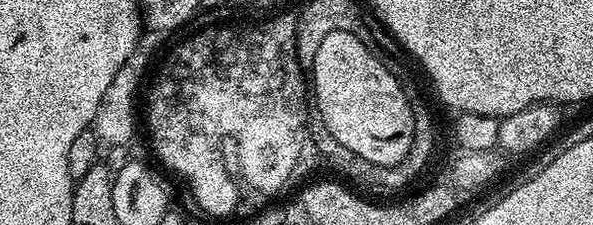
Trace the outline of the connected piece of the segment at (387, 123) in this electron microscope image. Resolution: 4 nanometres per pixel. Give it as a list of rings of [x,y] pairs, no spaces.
[[[333,30],[317,49],[317,58],[313,58],[309,74],[318,85],[321,113],[329,134],[333,134],[345,150],[361,154],[365,162],[391,168],[404,163],[415,147],[416,121],[412,101],[403,85],[388,70],[386,63],[375,57],[375,50],[351,32]]]

